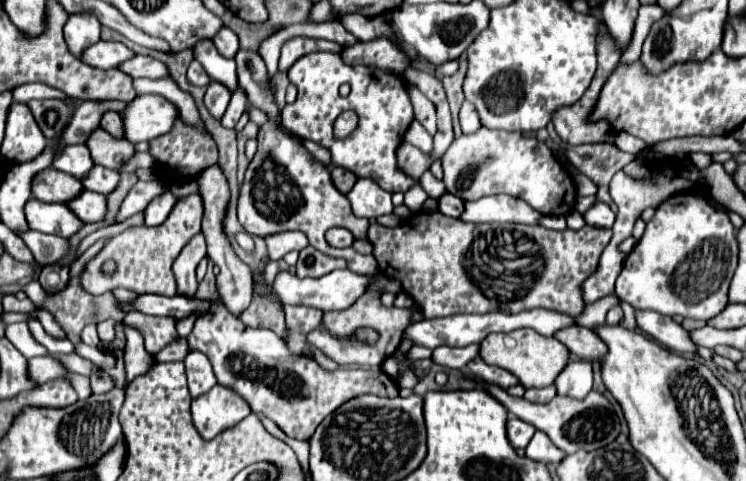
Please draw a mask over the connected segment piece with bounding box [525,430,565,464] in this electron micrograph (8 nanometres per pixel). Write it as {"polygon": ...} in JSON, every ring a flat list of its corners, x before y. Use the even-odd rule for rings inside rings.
{"polygon":[[535,432,535,436,531,438,531,442,525,448,525,456,531,460,539,460,539,462,553,462,559,464,559,460,563,460,563,452,559,448,555,448,555,444,551,444,549,436,543,432]]}

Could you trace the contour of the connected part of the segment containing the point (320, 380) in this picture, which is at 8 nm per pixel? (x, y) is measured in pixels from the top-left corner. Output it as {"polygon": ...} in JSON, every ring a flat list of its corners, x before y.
{"polygon":[[219,298,211,300,211,312,207,312,207,316,197,318,187,340,191,350,207,354,219,384,239,392,255,414,273,420,289,438,309,440,325,416,359,394,389,398,399,394,397,382,381,370,325,370,309,356,291,354,283,338,271,330,247,328,239,318,227,312]]}

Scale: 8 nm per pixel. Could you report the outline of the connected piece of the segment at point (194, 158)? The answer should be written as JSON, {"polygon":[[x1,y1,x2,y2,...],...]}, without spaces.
{"polygon":[[177,116,171,132,167,132,163,136,157,136,155,140,149,142,149,154,159,164,159,170,167,172,167,174,161,174,161,180,167,186,171,186,171,184,175,184,179,180,193,180,203,170,207,170,209,166,217,164,217,146,213,142,211,134,205,132,205,130,201,130,201,128,185,124,181,120,181,116]]}

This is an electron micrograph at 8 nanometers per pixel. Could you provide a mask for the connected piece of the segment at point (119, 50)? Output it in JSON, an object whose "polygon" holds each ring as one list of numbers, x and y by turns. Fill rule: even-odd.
{"polygon":[[95,42,91,44,91,48,87,48,87,52,83,52,81,60,93,68,101,68,101,70,109,70,109,68,117,68,121,62,125,62,127,58,133,58,135,54,121,42]]}

